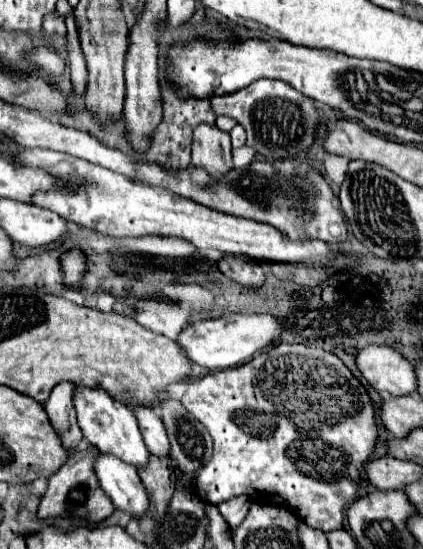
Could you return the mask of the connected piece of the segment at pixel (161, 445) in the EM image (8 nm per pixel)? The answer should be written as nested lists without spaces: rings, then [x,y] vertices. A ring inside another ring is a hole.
[[[134,405],[132,411],[136,411],[136,419],[140,423],[140,433],[144,435],[144,443],[152,455],[168,457],[170,445],[166,437],[166,429],[160,421],[160,417],[154,413],[152,407],[146,405]]]

